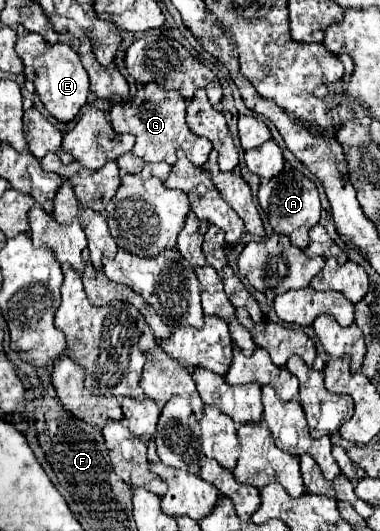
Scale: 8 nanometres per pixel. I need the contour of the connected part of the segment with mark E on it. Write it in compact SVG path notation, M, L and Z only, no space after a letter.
M18 27L16 31L18 31L16 53L22 59L24 75L28 81L34 83L40 101L50 111L50 115L56 117L58 121L62 123L74 121L80 109L86 105L86 99L90 95L88 75L80 63L78 53L72 47L62 45L62 43L50 47L38 33L28 33L24 27Z

